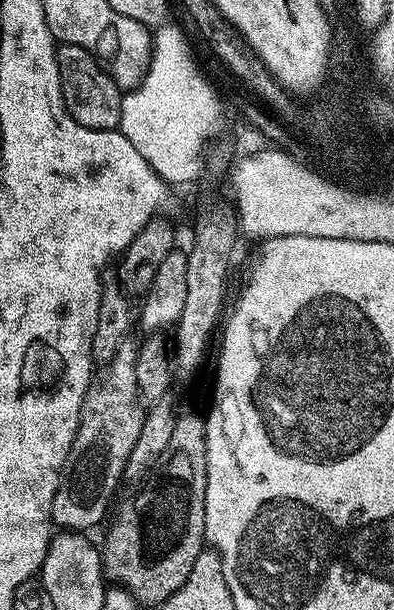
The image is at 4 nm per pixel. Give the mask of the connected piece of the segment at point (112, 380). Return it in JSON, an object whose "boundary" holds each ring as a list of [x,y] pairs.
{"boundary":[[[126,341],[112,360],[90,379],[90,387],[82,401],[82,419],[66,458],[62,480],[52,500],[53,525],[66,532],[90,532],[101,520],[114,498],[114,489],[122,482],[124,464],[140,440],[144,406],[136,384],[136,360],[139,347]]]}

